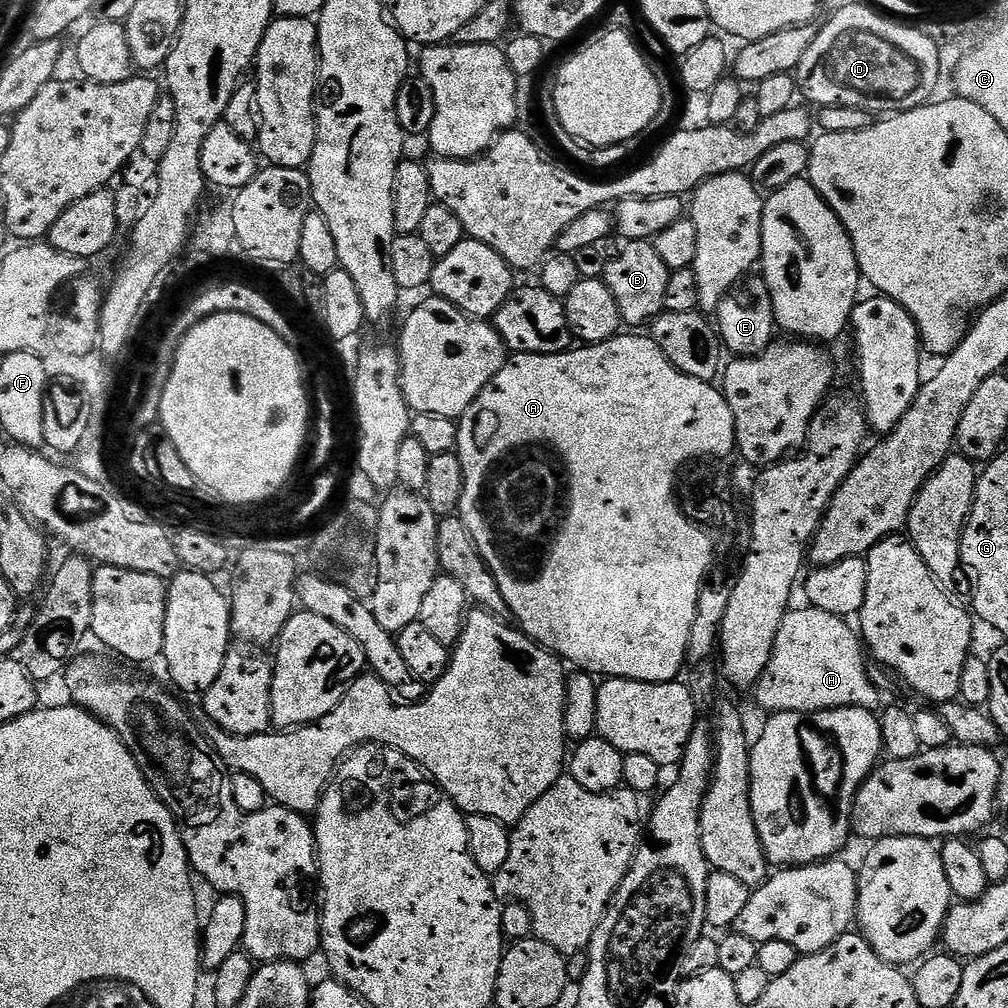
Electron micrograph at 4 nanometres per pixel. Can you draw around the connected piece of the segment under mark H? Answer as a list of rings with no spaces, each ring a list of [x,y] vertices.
[[[811,606],[803,607],[793,607],[782,618],[782,626],[778,626],[778,638],[770,654],[770,662],[755,686],[754,695],[757,702],[765,708],[765,713],[821,712],[831,708],[879,709],[881,689],[872,683],[866,649],[857,629],[853,625],[851,628],[848,625],[851,623],[843,616],[826,614],[826,610],[818,610]]]

